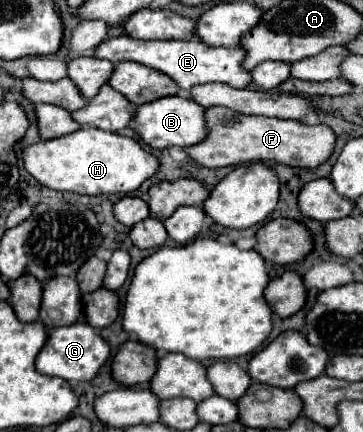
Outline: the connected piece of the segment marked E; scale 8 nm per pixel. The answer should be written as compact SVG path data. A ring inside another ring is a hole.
M114 35L106 41L102 41L94 53L94 57L98 59L108 59L112 63L118 61L136 61L140 65L146 65L150 69L156 69L164 75L168 75L170 79L174 79L178 83L178 87L182 91L190 91L194 85L202 85L202 83L226 83L232 87L248 87L250 85L250 73L246 73L242 69L242 59L244 59L244 51L240 47L234 49L226 49L226 47L208 47L200 41L142 41L142 39L132 39L132 37L124 37L124 35Z

